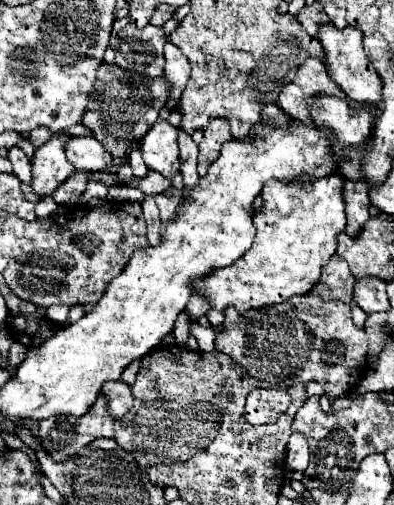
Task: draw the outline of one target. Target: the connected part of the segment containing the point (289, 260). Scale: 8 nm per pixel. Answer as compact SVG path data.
M339 172L325 178L307 178L307 182L299 178L291 182L267 182L261 192L265 208L255 214L257 236L253 246L235 264L219 268L195 282L193 292L201 294L211 308L223 312L235 306L241 314L253 308L281 304L297 294L307 294L319 282L321 268L337 252L337 236L345 232L343 182L345 178Z

